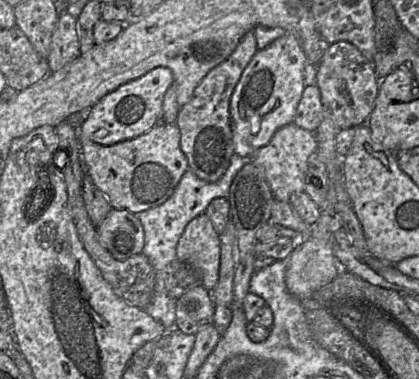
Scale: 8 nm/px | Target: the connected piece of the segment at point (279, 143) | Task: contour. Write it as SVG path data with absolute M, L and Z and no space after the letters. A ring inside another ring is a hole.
M291 122L279 128L269 143L259 148L249 159L262 167L273 197L290 203L295 193L304 191L308 160L316 149L317 142L314 132L300 128Z

